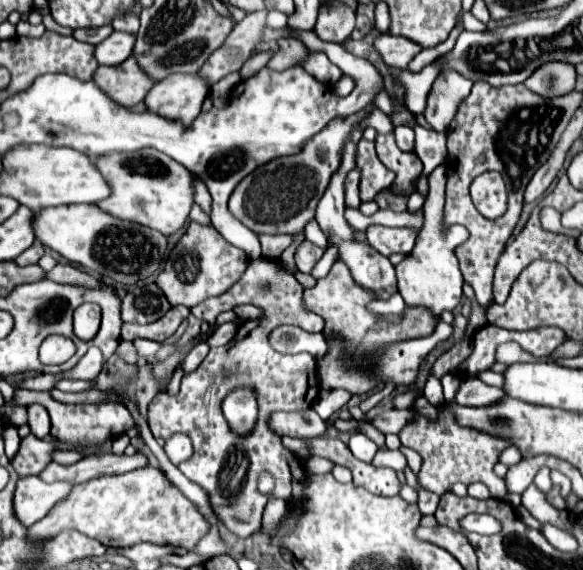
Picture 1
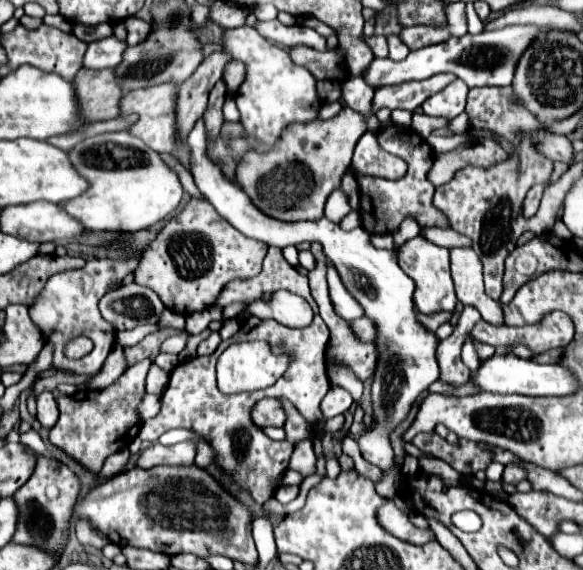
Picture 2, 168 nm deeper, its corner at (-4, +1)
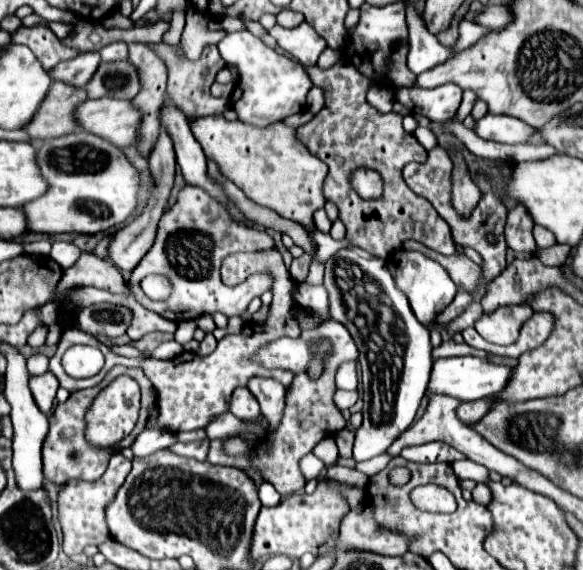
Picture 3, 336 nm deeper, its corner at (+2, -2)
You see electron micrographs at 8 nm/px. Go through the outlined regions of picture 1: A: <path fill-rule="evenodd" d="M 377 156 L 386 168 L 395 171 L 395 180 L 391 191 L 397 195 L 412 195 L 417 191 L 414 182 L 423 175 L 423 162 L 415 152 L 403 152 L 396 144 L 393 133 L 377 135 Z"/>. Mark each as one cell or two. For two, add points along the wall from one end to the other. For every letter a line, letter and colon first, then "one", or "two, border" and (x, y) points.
A: one

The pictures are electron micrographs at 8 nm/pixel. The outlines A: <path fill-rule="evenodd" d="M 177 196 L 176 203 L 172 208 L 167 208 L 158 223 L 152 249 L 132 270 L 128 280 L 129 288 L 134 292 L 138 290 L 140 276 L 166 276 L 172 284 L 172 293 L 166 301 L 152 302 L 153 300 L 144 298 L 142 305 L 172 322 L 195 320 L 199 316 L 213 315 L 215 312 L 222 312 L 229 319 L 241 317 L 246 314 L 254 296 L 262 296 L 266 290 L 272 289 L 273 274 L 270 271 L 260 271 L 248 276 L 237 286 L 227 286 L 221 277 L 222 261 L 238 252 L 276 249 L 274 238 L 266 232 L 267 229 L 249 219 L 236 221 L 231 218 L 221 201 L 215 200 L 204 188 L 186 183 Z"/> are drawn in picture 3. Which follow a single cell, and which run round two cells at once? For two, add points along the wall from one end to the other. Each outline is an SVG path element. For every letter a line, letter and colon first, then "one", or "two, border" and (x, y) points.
A: one

